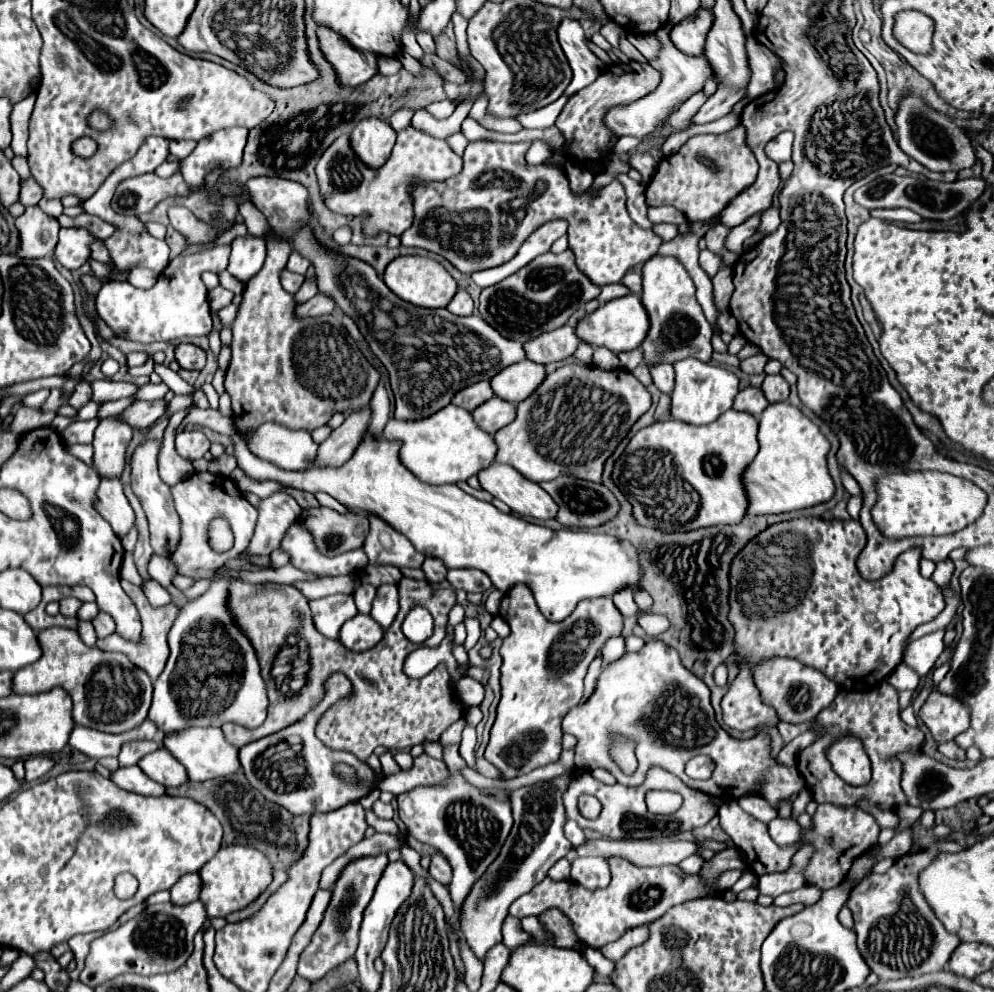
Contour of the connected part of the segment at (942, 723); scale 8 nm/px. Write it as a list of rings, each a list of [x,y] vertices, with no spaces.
[[[933,690],[919,710],[919,718],[929,728],[937,744],[953,740],[957,734],[969,728],[969,712],[965,704],[959,704],[953,696],[943,696]]]

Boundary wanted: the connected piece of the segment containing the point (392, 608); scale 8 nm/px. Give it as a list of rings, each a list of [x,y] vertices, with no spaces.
[[[383,584],[377,590],[377,598],[371,608],[371,618],[381,624],[381,628],[389,628],[399,612],[399,596],[395,584]]]

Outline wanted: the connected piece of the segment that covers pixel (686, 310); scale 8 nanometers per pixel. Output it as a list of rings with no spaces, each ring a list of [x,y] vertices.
[[[655,254],[643,264],[641,300],[643,306],[647,308],[647,314],[651,316],[651,328],[647,340],[641,344],[645,364],[659,364],[659,362],[673,364],[687,356],[695,356],[703,362],[711,360],[713,326],[707,322],[695,298],[695,284],[689,272],[675,256]]]

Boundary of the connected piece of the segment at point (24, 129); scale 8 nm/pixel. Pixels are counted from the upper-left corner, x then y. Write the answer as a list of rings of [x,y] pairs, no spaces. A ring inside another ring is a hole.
[[[31,93],[27,98],[13,106],[10,122],[12,141],[11,148],[15,156],[26,157],[29,120],[32,114],[36,94]]]

